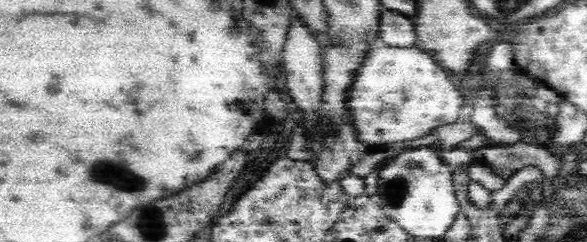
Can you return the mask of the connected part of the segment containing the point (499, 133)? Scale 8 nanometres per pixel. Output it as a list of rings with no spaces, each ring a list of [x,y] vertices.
[[[492,89],[480,90],[471,115],[471,122],[477,125],[488,139],[497,144],[514,143],[519,137],[516,128],[510,126],[503,118],[500,118],[495,113],[494,106]]]

